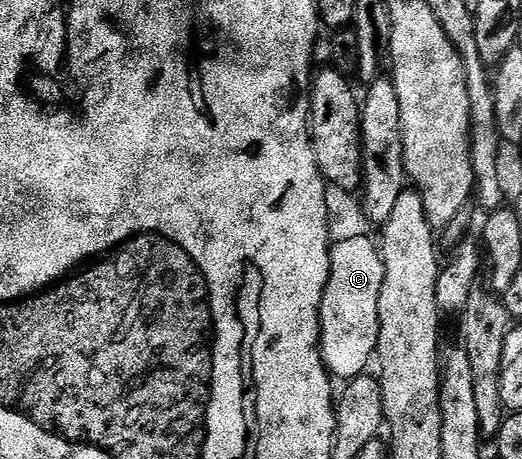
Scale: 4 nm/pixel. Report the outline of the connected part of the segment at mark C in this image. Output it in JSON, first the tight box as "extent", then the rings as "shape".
{"extent":[320,236,385,382],"shape":[[[369,236],[332,245],[330,278],[322,296],[320,352],[328,373],[349,382],[366,373],[380,336],[380,294],[385,280],[382,251]]]}

